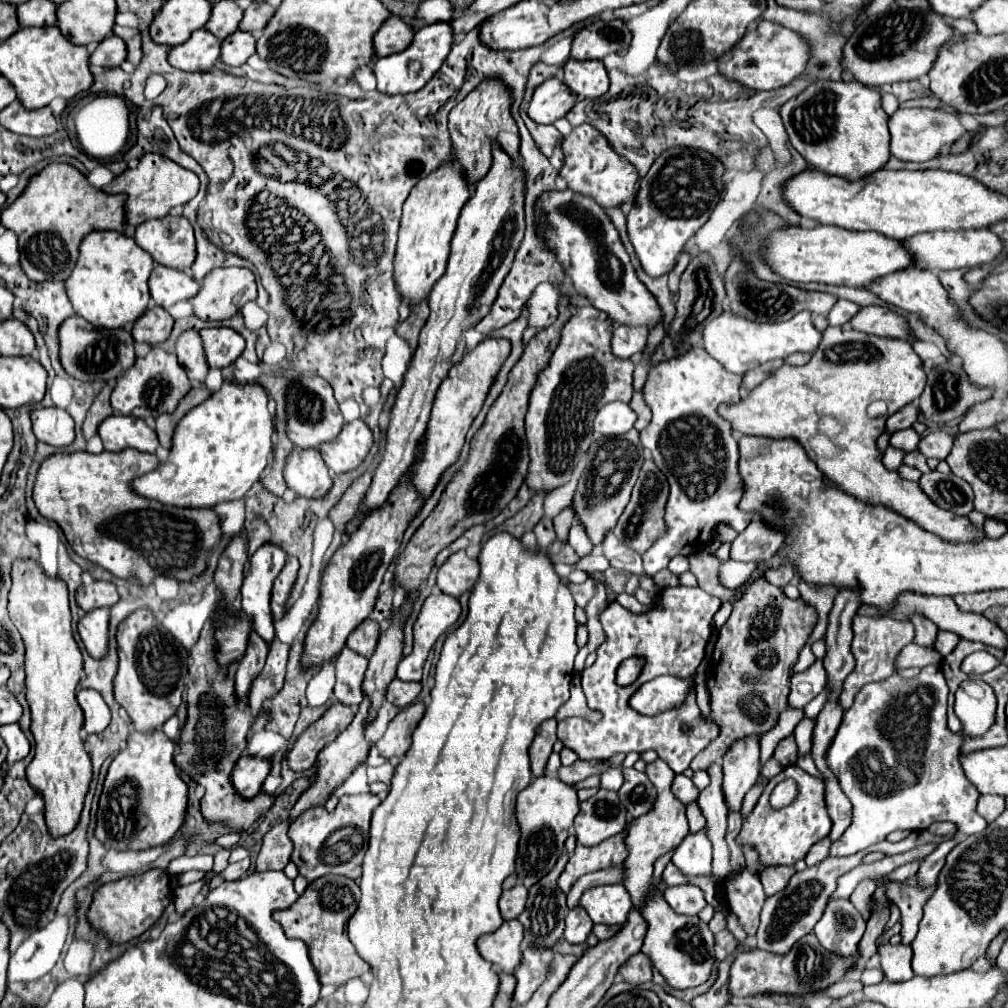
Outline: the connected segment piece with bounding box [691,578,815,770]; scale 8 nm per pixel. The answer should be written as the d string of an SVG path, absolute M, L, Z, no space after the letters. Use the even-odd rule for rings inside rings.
M765 578L753 582L743 598L733 604L729 620L719 630L713 658L707 668L713 720L719 724L721 732L705 750L693 758L693 770L703 770L713 762L721 762L723 754L737 738L765 734L777 724L777 716L787 708L789 676L793 674L799 650L805 644L805 630L789 630L789 620L805 620L805 614L811 612L815 612L811 604L801 598L787 598Z

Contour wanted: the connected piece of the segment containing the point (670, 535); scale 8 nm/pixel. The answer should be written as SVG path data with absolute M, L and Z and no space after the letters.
M693 348L693 350L689 350L689 352L687 352L685 356L681 356L681 358L665 360L665 362L653 366L651 372L649 372L649 376L647 376L647 382L645 382L645 388L643 388L643 398L645 398L645 404L647 404L647 406L651 408L651 412L653 412L653 418L651 418L649 426L641 432L641 444L643 444L643 448L647 448L647 450L651 452L655 464L663 470L663 474L667 476L667 482L669 482L669 486L671 486L671 494L669 494L669 502L667 502L667 512L665 512L667 532L665 532L659 540L655 540L655 544L643 554L643 562L653 562L653 576L655 576L659 570L667 568L667 564L669 564L669 560L671 560L673 556L679 556L679 554L681 554L681 556L689 556L691 552L695 552L695 550L699 548L699 538L701 538L701 532L703 532L705 528L707 528L707 540L705 540L705 544L707 544L707 542L711 540L711 532L713 532L713 528L715 528L717 524L727 524L727 526L731 526L733 530L743 532L743 530L747 528L747 524L751 522L751 518L753 518L751 512L743 512L743 510L737 508L737 504L739 504L739 500L741 500L741 496L743 496L743 480L739 478L739 472L737 472L739 448L737 448L737 442L735 442L735 438L733 438L731 426L717 414L719 404L723 404L723 402L731 404L731 402L737 402L737 400L741 398L741 392L739 392L739 390L741 390L741 380L743 380L743 376L731 374L731 372L727 372L721 364L715 364L715 360L713 360L707 352L703 352L703 348Z

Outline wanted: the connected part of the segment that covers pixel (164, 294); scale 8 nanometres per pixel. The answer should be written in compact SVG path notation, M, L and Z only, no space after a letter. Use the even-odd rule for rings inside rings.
M155 266L149 278L149 292L155 304L169 308L175 302L189 300L199 292L199 284L183 270Z

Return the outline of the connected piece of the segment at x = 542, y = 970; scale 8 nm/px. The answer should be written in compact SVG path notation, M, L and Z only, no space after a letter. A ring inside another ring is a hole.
M527 948L523 952L521 964L513 972L513 976L517 978L515 996L513 996L515 1004L525 1004L533 996L533 992L541 986L541 982L545 980L549 964L541 962L541 954L543 954L543 950L537 950L537 948Z

